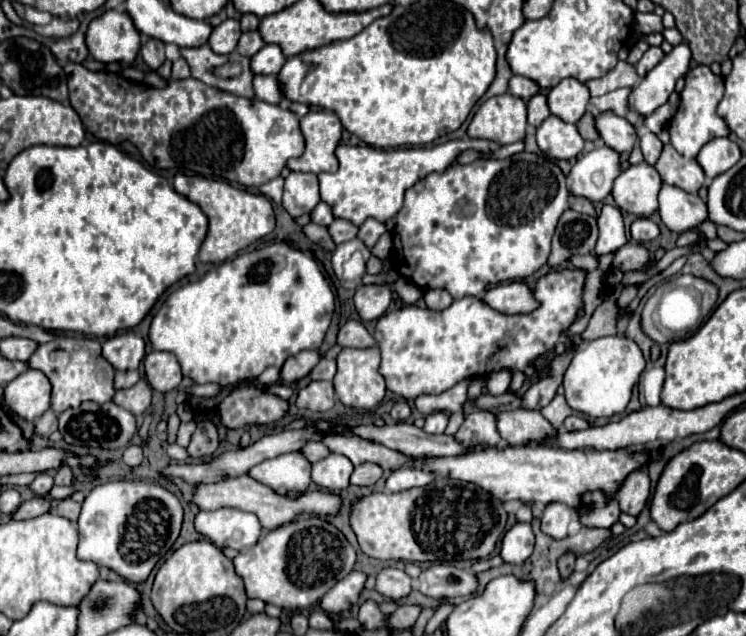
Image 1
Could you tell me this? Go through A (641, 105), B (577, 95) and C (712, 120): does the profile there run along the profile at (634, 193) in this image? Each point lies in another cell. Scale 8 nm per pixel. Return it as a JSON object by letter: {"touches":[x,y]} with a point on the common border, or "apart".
{"A":"apart","B":"apart","C":"apart"}

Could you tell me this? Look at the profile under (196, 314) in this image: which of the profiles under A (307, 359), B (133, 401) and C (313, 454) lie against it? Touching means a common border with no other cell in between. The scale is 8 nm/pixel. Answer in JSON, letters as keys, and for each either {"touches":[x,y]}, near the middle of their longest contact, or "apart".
{"A":{"touches":[297,353]},"B":"apart","C":"apart"}

